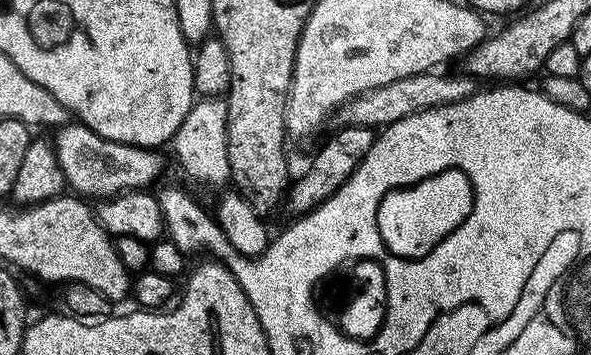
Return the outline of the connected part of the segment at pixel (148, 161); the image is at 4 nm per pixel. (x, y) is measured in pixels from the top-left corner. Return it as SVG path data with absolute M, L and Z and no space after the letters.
M81 122L67 123L55 132L58 133L52 136L52 143L56 158L60 158L60 170L64 170L69 191L79 197L109 198L119 192L146 190L162 172L163 153L153 148L138 148L134 144L105 140Z

